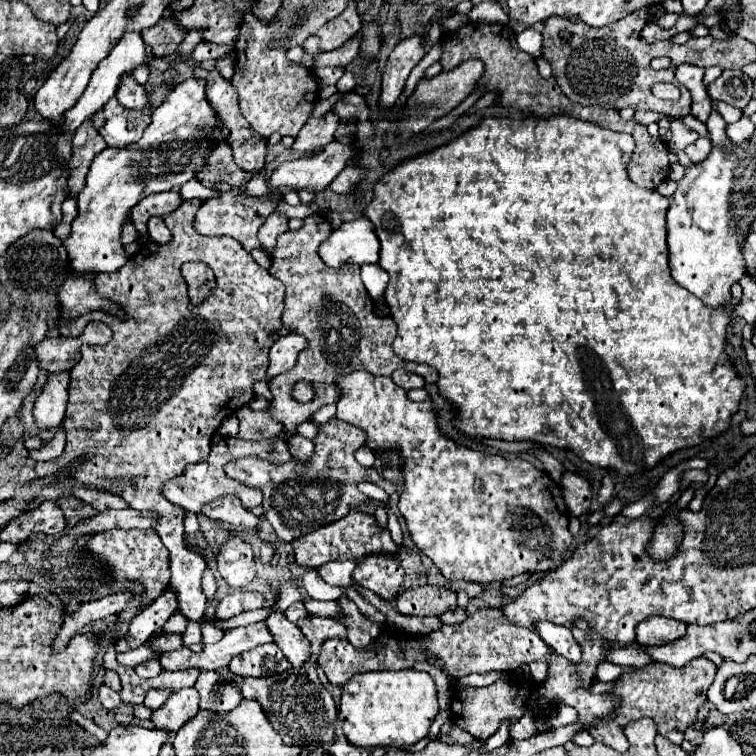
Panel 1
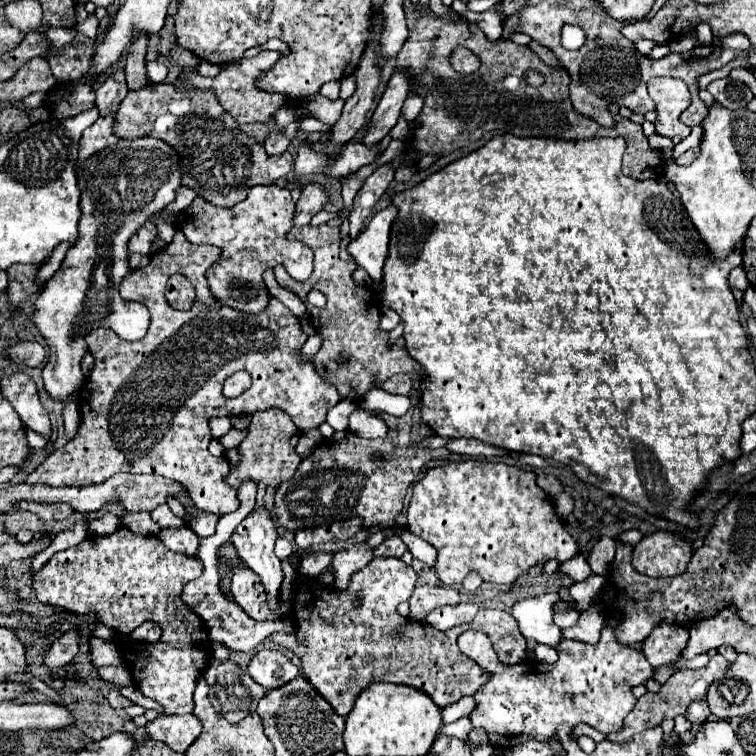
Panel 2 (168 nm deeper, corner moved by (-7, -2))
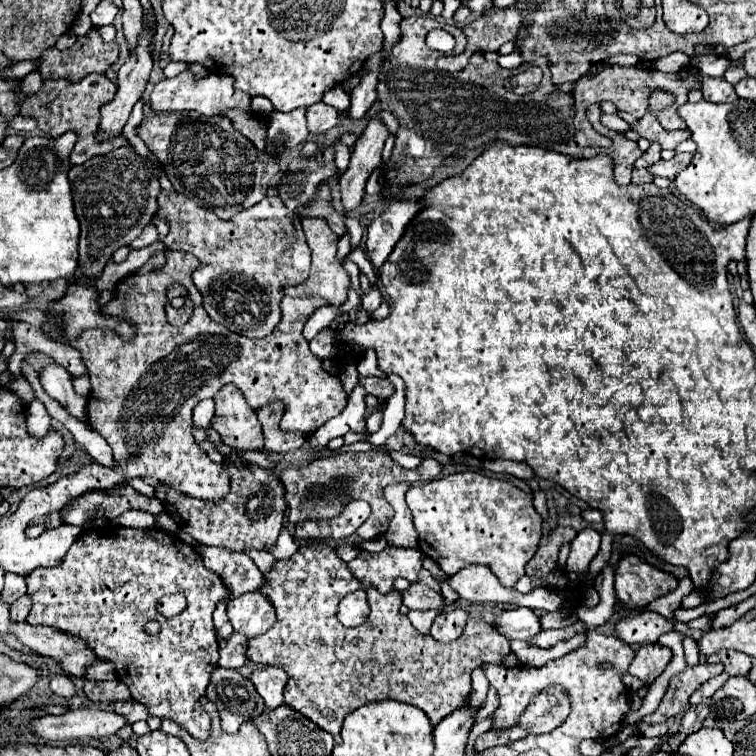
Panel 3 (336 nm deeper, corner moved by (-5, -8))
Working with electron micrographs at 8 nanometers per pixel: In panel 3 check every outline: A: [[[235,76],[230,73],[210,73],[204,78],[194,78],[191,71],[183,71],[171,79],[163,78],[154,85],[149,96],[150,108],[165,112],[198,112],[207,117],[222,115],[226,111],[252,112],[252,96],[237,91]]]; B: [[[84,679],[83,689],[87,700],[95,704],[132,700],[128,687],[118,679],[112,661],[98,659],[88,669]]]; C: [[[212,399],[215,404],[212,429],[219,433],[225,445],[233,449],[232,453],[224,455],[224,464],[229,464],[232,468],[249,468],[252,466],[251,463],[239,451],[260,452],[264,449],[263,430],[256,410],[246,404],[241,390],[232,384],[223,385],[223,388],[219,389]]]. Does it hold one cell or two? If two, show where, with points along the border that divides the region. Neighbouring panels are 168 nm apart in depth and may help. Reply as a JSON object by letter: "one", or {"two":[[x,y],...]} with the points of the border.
{"A":"one","B":{"two":[[117,679],[101,680],[86,680]]},"C":"one"}

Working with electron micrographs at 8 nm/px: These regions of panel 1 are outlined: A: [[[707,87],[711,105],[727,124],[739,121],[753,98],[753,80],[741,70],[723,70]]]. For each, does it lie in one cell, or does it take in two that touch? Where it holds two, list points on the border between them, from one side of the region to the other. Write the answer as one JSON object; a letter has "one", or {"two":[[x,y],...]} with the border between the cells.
{"A":{"two":[[711,100],[723,101],[742,110]]}}

